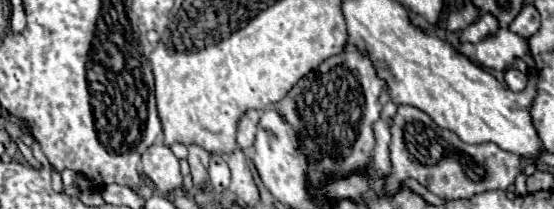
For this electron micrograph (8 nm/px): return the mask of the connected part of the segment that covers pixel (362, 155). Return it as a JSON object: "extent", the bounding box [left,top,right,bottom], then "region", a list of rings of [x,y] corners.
{"extent":[276,49,388,185],"region":[[[348,49],[322,61],[316,71],[304,75],[290,93],[276,103],[276,111],[282,113],[298,133],[302,153],[306,153],[310,161],[310,179],[314,185],[322,183],[328,175],[344,177],[354,169],[364,169],[372,161],[372,125],[380,119],[380,111],[388,99],[386,83],[378,79],[372,61],[356,49]]]}

